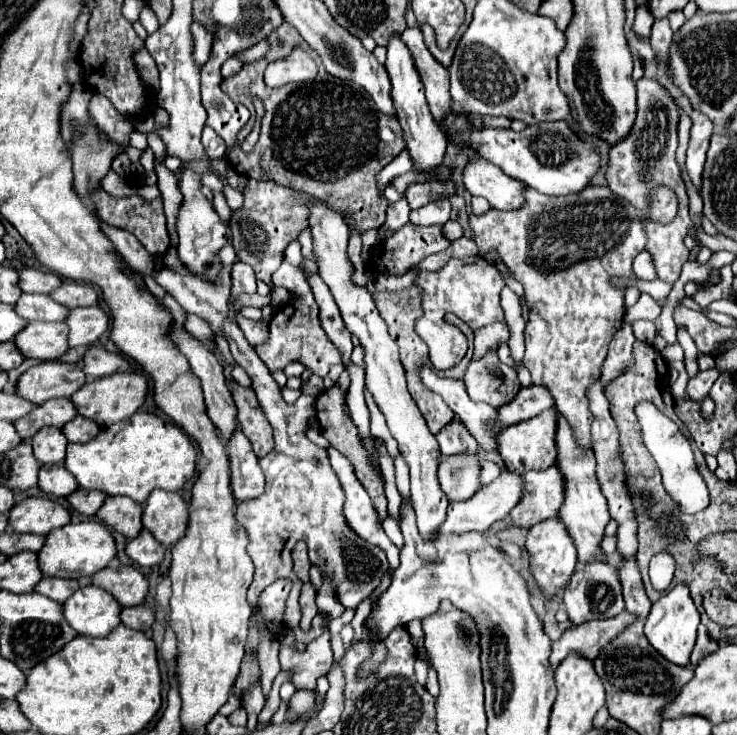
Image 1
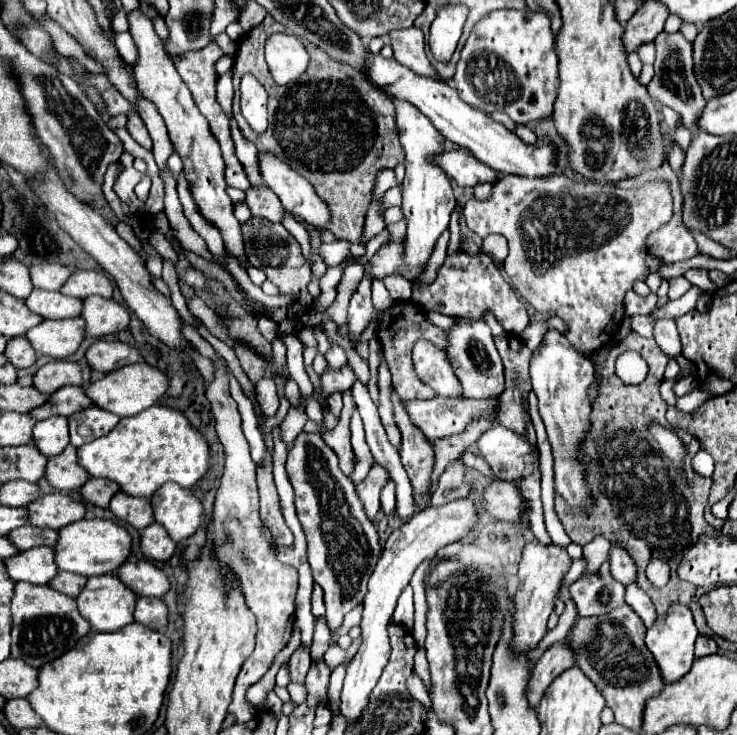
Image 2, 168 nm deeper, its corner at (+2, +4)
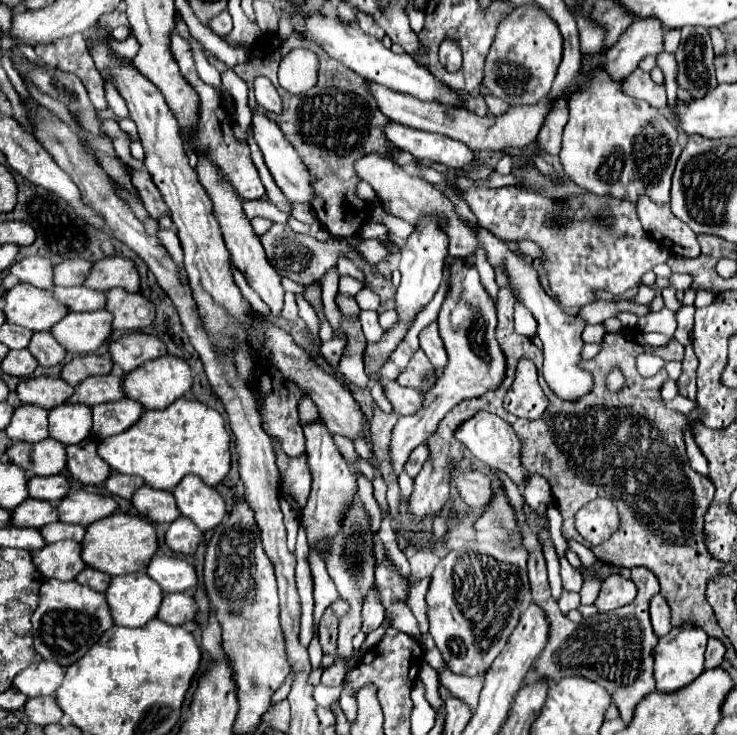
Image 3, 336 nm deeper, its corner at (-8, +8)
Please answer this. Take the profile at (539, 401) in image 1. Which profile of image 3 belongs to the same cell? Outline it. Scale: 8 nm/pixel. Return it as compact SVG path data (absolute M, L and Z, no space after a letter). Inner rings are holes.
M396 381L386 385L386 397L398 415L414 415L422 407L422 395L412 387L400 387Z

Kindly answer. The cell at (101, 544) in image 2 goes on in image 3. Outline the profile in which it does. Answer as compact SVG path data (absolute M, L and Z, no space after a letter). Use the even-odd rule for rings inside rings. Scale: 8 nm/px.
M114 513L86 527L86 539L82 539L82 561L106 575L126 575L144 571L156 547L156 531L150 521L128 513Z

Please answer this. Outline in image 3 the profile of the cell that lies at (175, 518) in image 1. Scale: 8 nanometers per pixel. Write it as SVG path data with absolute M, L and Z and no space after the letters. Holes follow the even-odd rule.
M186 475L178 487L174 487L172 495L176 499L178 511L192 519L200 531L214 529L226 515L226 505L218 491L196 475Z

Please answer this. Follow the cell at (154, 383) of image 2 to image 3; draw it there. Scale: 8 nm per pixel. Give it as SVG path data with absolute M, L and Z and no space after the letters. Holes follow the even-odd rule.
M172 355L146 361L142 367L136 367L134 371L126 373L122 381L122 389L126 397L138 401L144 409L158 409L158 411L168 407L172 401L180 399L182 395L186 395L190 387L192 387L190 367L182 359L172 357Z

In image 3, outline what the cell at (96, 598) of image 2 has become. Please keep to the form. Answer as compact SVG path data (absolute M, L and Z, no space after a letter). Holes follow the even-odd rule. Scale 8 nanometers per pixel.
M146 573L116 575L104 591L110 615L120 627L142 627L156 617L162 589Z

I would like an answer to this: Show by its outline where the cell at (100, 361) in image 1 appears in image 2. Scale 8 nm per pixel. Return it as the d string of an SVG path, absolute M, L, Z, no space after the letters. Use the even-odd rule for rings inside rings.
M96 341L86 351L86 359L92 369L100 373L110 373L130 363L142 361L142 355L136 347L122 341Z

